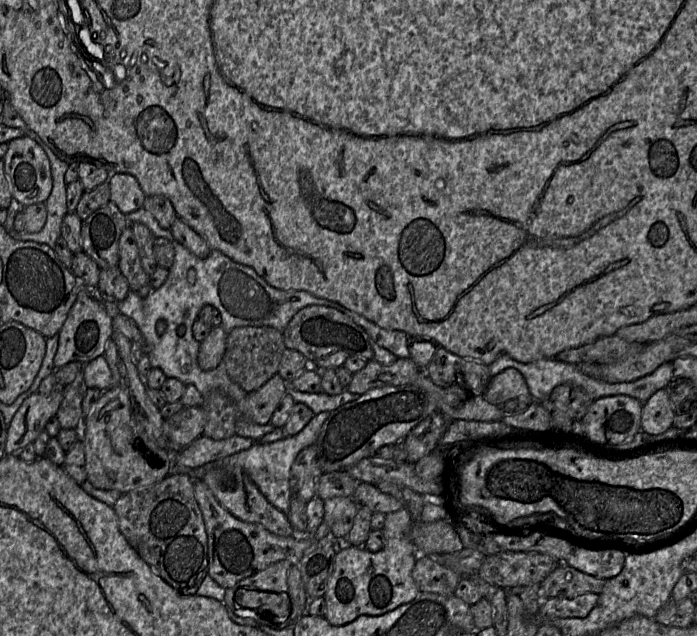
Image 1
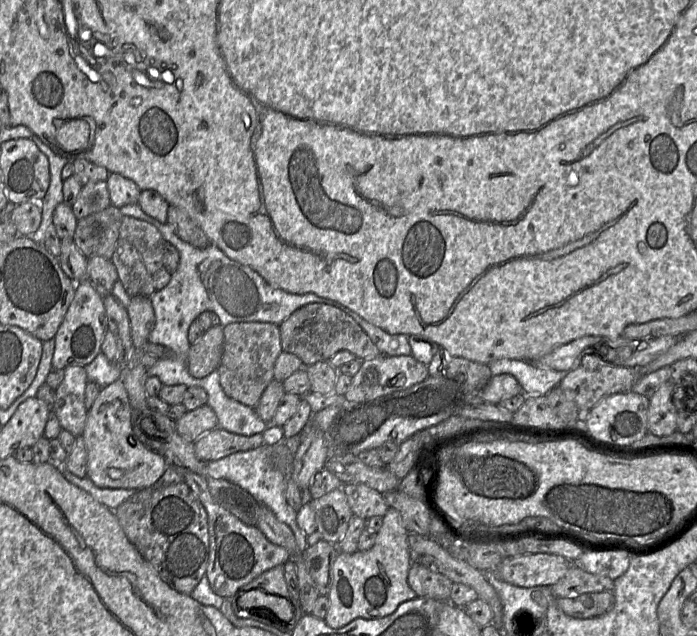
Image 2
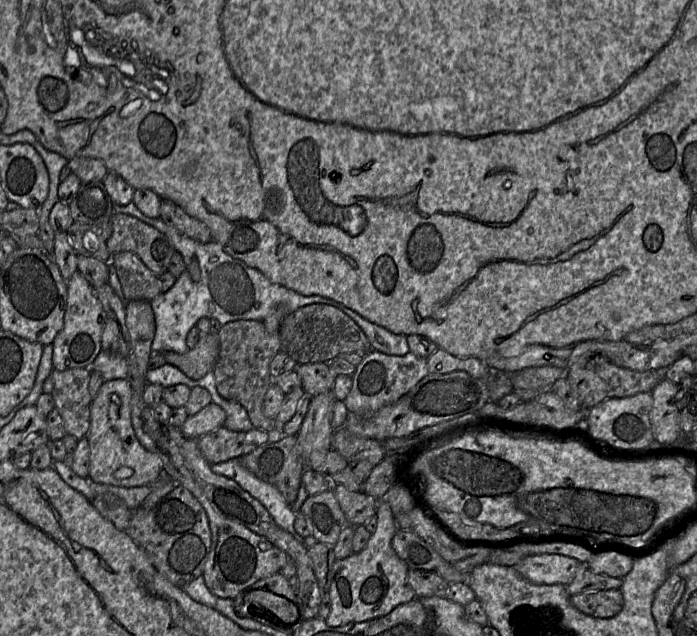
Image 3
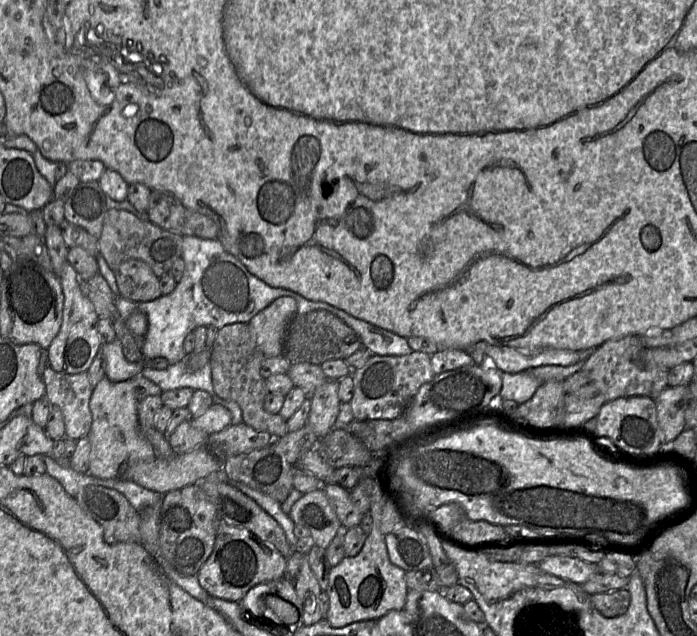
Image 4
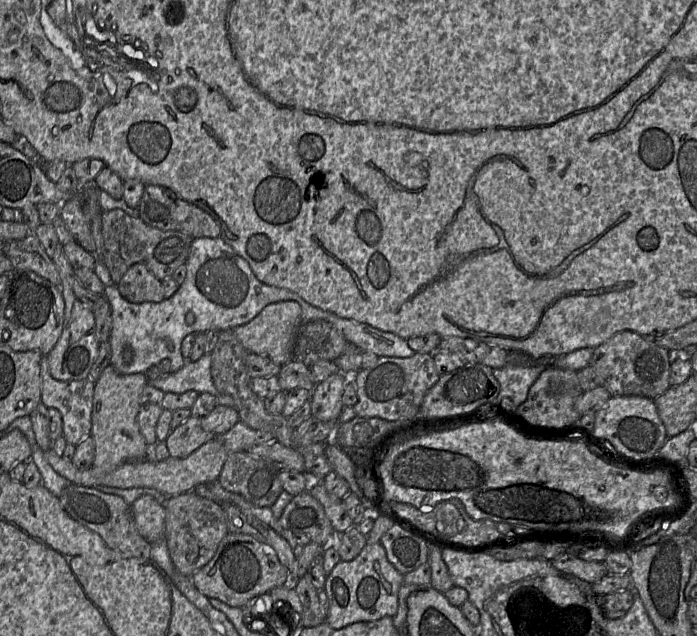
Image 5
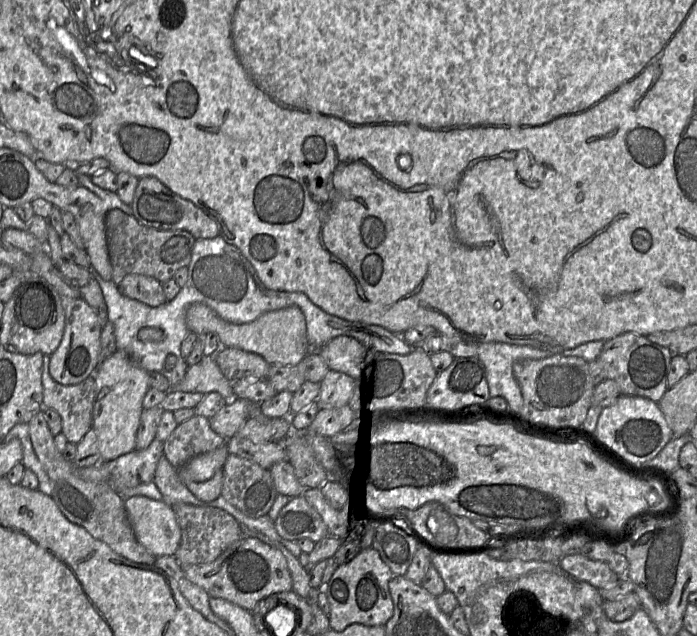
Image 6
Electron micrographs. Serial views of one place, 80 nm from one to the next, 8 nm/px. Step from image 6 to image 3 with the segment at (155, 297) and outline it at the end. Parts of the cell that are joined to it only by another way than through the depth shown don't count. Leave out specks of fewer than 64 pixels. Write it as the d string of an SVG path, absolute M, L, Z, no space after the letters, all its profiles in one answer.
M119 252L111 257L123 294L128 301L151 301L161 292L158 277L132 252Z

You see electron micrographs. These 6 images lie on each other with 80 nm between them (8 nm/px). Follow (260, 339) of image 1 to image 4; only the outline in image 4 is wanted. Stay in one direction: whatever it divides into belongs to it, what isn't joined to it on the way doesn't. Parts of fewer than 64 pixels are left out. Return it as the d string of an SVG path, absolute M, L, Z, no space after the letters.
M233 323L218 330L211 349L212 386L216 394L229 401L235 401L242 410L242 423L256 431L265 431L278 438L288 433L286 422L281 415L270 414L264 410L267 394L265 378L260 370L264 354L259 350L254 335L247 323Z

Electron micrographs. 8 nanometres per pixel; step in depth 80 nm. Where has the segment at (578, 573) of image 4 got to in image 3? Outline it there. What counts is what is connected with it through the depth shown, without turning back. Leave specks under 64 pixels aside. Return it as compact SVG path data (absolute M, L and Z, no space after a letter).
M544 553L526 556L514 567L523 578L533 584L566 586L586 568L586 564L568 556Z

